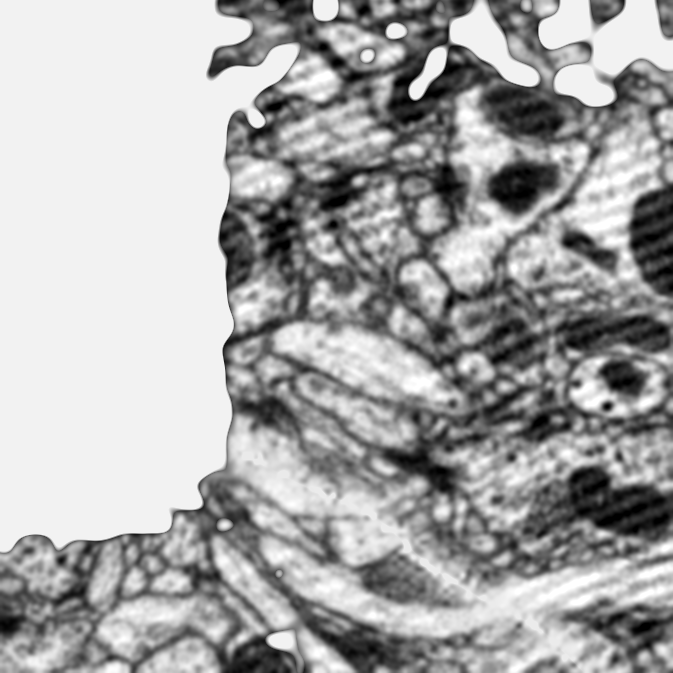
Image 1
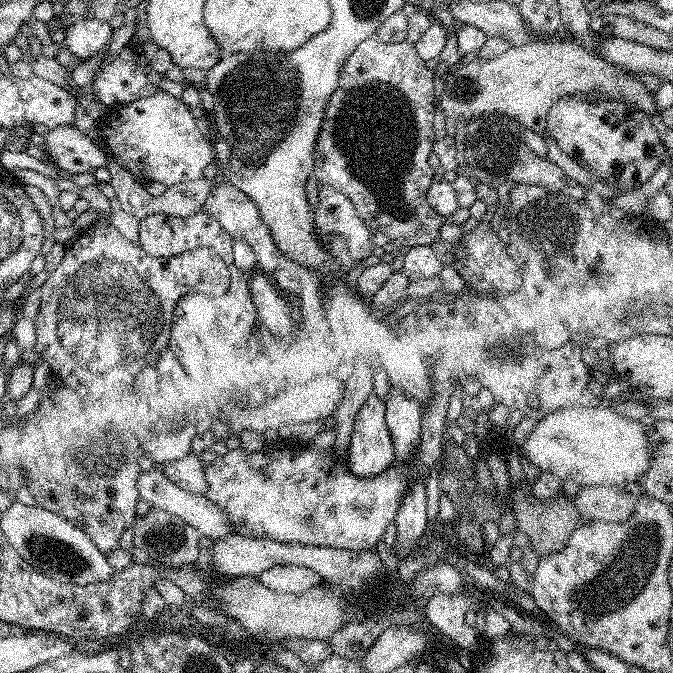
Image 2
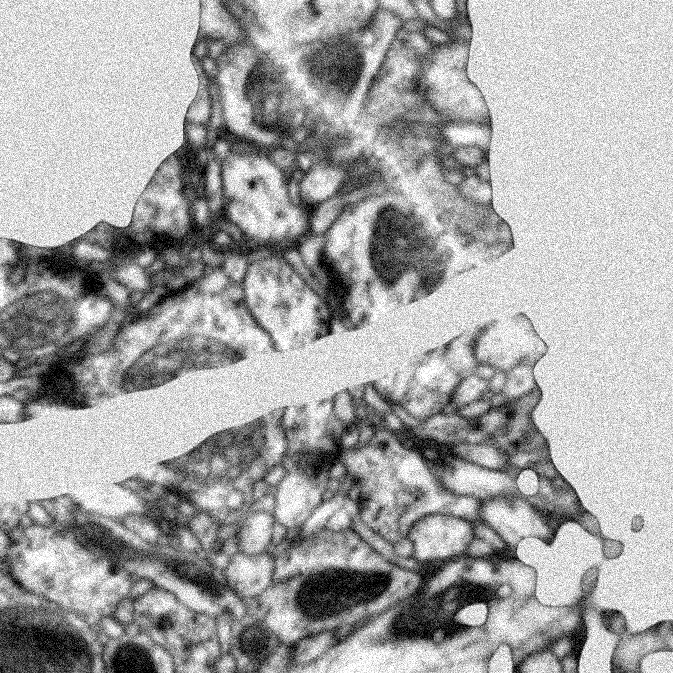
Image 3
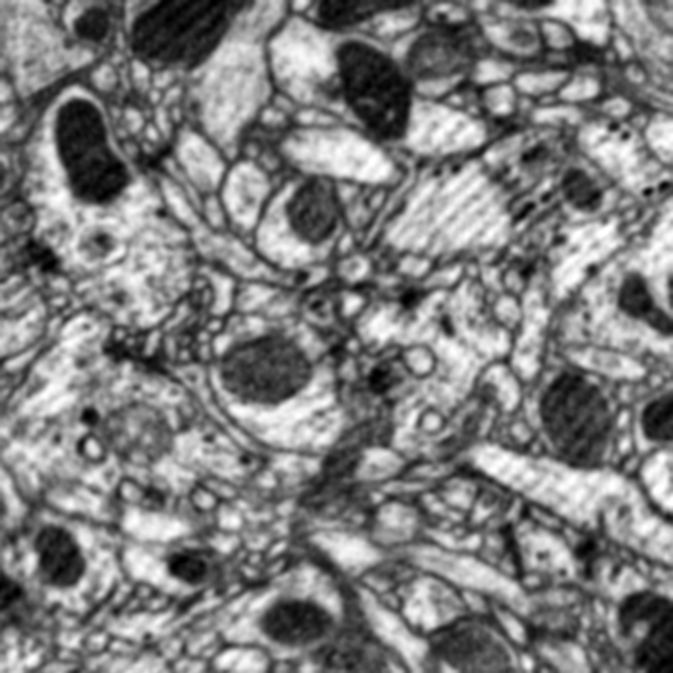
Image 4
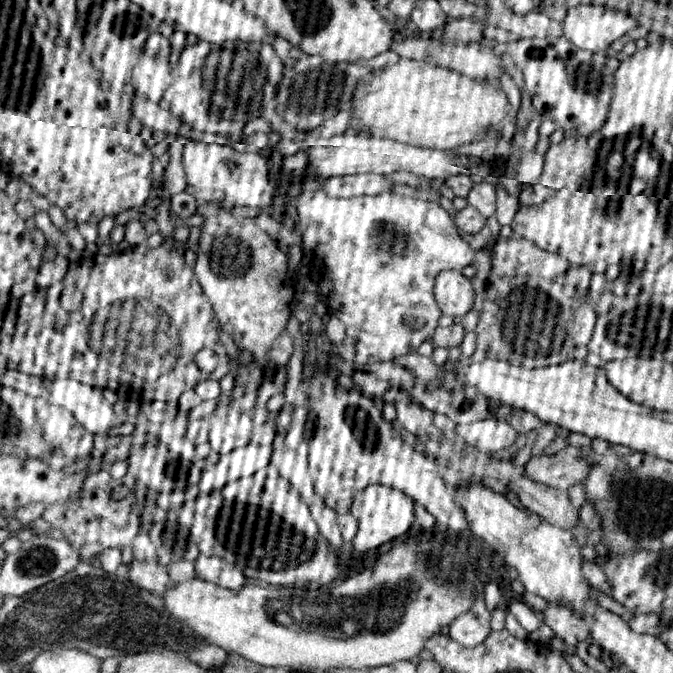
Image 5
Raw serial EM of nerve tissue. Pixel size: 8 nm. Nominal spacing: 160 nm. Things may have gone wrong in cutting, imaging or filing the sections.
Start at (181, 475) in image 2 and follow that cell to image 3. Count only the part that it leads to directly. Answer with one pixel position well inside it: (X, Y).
(250, 578)

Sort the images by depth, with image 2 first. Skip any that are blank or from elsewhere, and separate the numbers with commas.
2, 3, 5, 4, 1

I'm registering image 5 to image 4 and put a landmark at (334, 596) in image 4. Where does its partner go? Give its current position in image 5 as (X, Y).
(286, 515)

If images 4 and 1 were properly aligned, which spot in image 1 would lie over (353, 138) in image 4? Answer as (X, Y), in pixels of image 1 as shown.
(263, 41)

